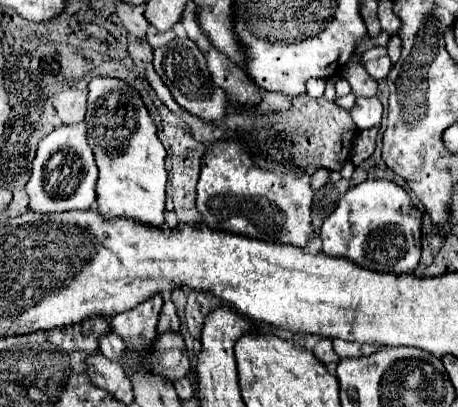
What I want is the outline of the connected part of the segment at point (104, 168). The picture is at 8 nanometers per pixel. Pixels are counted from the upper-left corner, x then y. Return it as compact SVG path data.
M93 76L85 120L89 124L87 138L99 168L97 210L103 216L129 216L145 224L163 226L167 182L165 146L157 138L157 126L141 94L119 78Z

